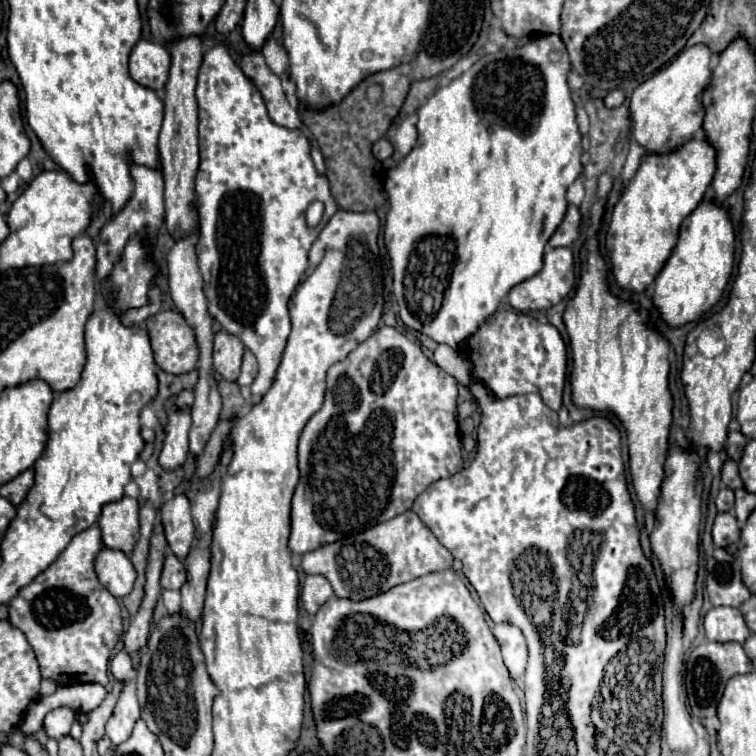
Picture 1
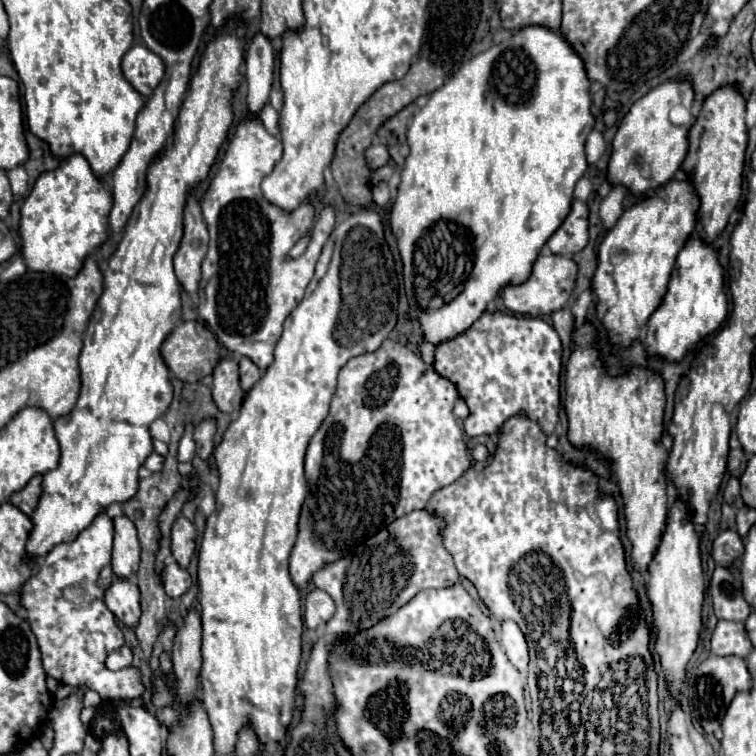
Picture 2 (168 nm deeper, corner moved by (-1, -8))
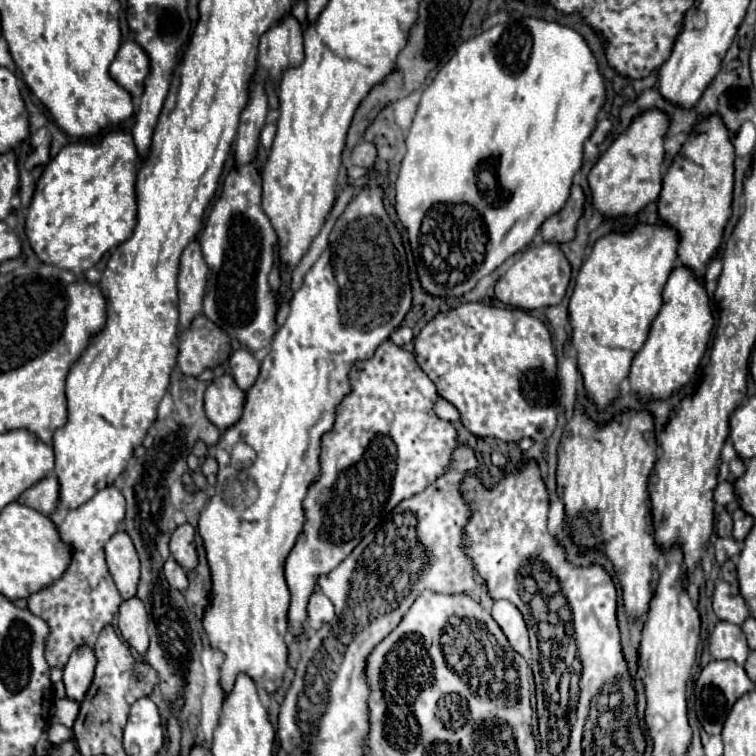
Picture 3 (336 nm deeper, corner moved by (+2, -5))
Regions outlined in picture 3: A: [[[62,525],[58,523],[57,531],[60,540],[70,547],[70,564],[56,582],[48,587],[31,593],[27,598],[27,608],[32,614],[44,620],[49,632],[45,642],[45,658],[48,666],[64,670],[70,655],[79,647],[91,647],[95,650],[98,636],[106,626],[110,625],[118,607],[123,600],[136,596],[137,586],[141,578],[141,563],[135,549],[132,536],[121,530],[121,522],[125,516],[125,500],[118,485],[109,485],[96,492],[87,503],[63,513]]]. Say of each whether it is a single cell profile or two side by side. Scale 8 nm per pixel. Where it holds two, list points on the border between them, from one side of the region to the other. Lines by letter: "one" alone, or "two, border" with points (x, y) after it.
A: two, border (120, 529), (104, 544), (103, 551), (109, 574), (122, 600)

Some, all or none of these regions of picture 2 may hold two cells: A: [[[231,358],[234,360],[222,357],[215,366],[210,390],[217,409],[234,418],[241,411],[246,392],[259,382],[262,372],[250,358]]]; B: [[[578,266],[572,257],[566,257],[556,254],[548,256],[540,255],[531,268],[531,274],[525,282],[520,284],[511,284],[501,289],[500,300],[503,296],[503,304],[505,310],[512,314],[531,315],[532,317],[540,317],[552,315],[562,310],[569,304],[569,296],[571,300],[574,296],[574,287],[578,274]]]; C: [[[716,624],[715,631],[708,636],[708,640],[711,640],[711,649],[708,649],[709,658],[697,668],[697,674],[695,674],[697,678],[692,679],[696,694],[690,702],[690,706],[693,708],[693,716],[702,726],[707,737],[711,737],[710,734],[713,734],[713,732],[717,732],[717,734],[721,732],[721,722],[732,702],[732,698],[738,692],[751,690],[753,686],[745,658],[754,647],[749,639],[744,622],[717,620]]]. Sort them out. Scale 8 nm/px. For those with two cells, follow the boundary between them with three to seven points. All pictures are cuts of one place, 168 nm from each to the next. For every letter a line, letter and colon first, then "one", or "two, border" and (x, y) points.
A: two, border (237, 358), (239, 384), (245, 392)
B: one
C: two, border (709, 652), (722, 656), (738, 655), (744, 659)

